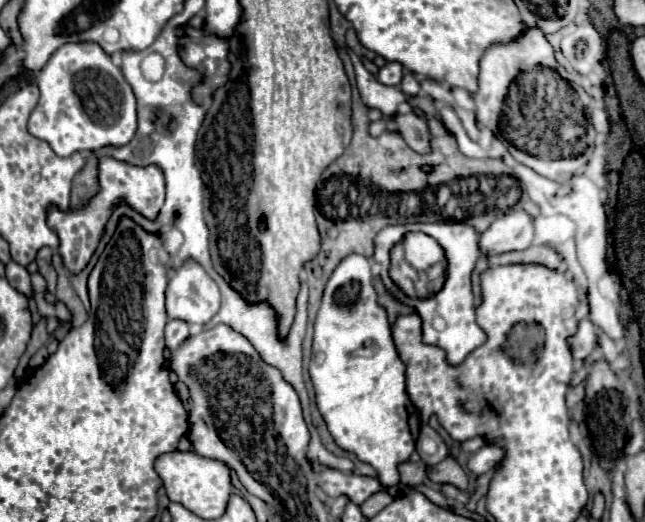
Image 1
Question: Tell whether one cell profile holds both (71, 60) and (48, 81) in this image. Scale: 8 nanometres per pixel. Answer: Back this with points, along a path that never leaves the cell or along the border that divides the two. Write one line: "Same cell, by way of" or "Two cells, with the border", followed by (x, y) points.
Same cell, by way of (56, 64)

